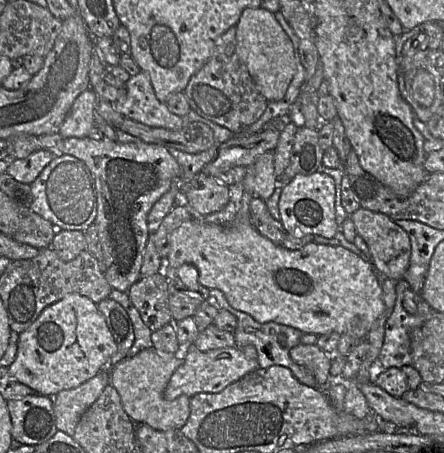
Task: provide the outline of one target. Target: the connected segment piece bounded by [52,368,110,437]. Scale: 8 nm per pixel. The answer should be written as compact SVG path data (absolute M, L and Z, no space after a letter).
M105 368L80 386L63 390L52 397L57 429L73 437L82 415L109 384L110 371Z

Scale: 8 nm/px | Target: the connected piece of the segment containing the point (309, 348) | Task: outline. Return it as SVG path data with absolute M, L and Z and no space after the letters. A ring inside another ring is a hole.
M299 344L291 348L289 354L296 364L311 371L317 384L317 388L314 389L325 392L325 387L329 385L330 355L316 344Z

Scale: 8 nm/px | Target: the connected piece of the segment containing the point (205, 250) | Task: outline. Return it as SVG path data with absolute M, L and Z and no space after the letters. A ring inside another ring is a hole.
M244 192L241 200L241 208L236 213L235 218L226 224L206 223L202 217L193 218L183 222L180 226L173 230L170 235L170 251L166 259L162 259L162 272L170 283L181 281L178 275L178 268L183 264L192 264L198 270L198 279L201 285L208 289L219 289L225 295L228 303L237 310L245 312L252 316L260 323L276 322L287 326L294 327L302 333L315 334L317 336L336 332L340 335L349 335L355 340L366 339L371 330L373 323L385 311L385 305L382 300L381 281L370 260L366 260L365 256L357 255L342 246L332 246L318 244L316 242L307 243L298 250L289 250L282 245L277 245L268 238L261 235L251 224L249 215L250 201L254 196L249 192Z

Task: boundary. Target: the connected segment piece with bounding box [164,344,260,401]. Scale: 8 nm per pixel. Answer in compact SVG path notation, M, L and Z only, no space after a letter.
M192 344L186 350L183 363L172 374L164 391L164 398L173 401L181 395L193 397L199 393L219 393L259 368L257 359L247 359L236 346L200 351Z

